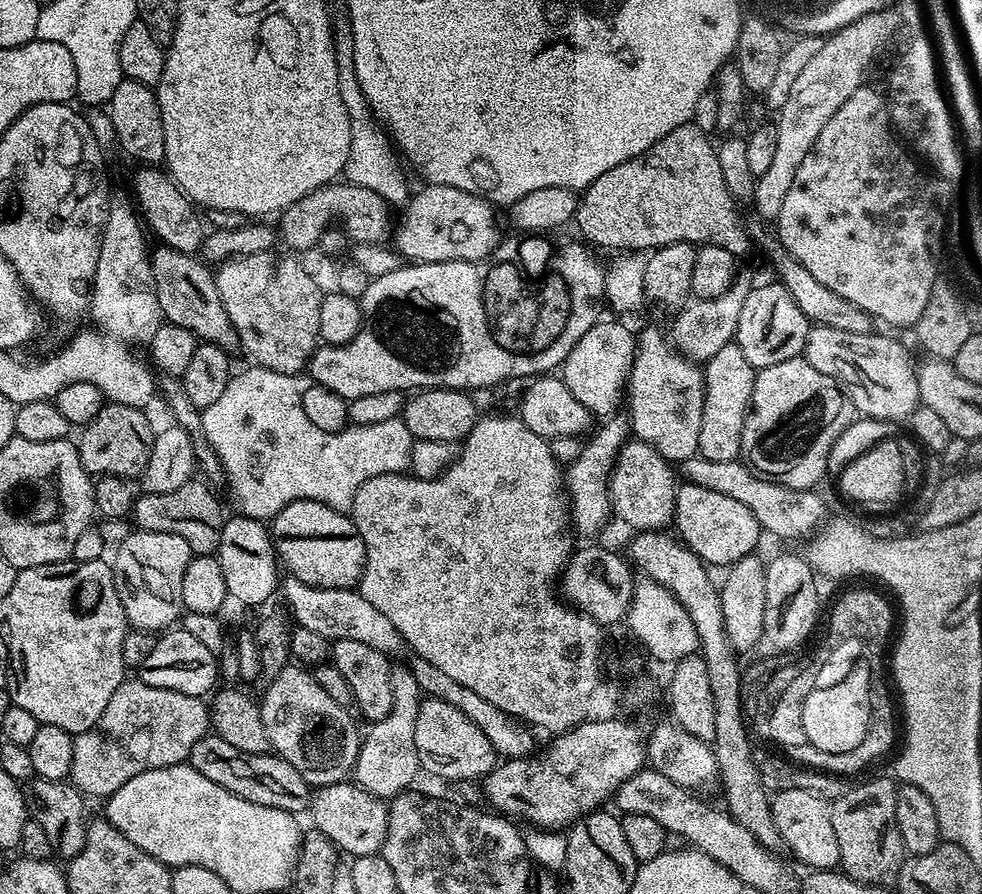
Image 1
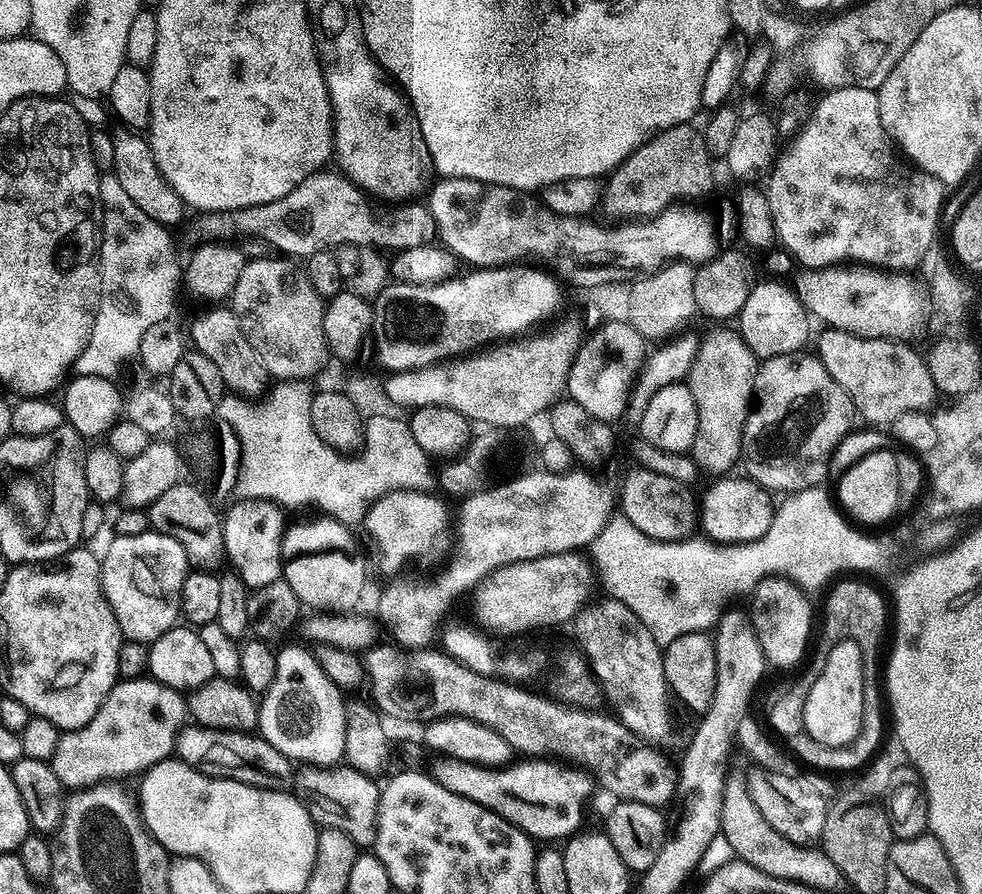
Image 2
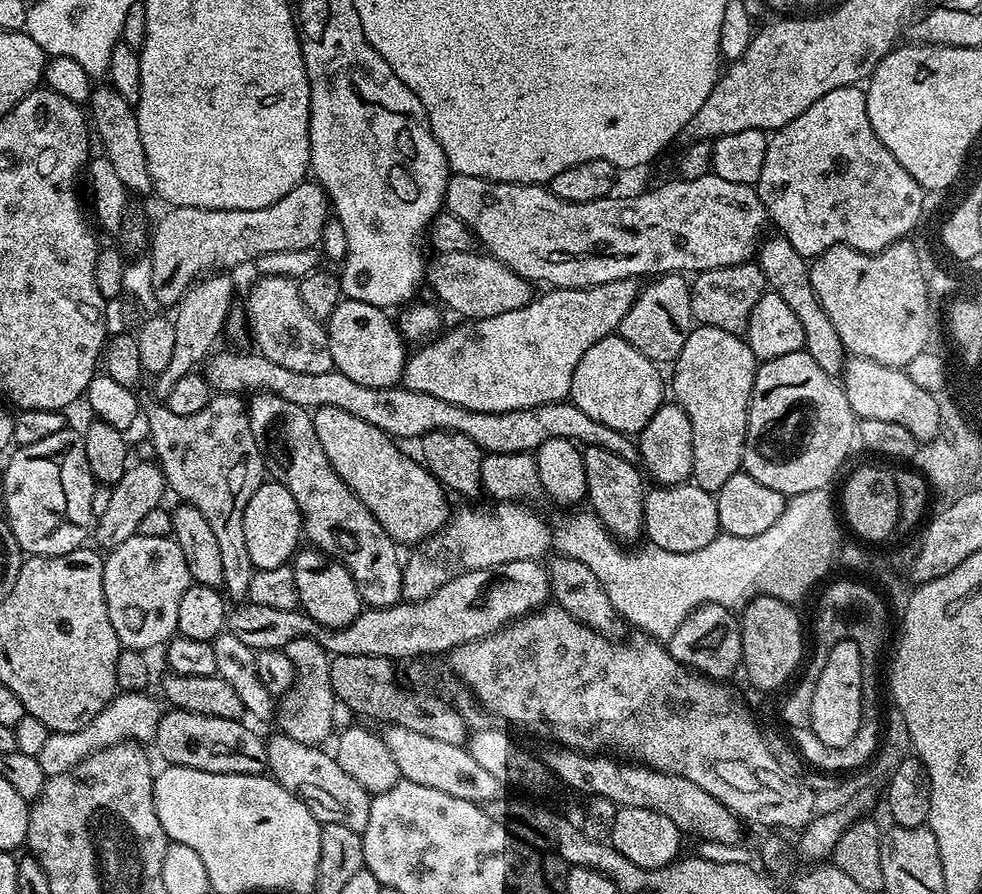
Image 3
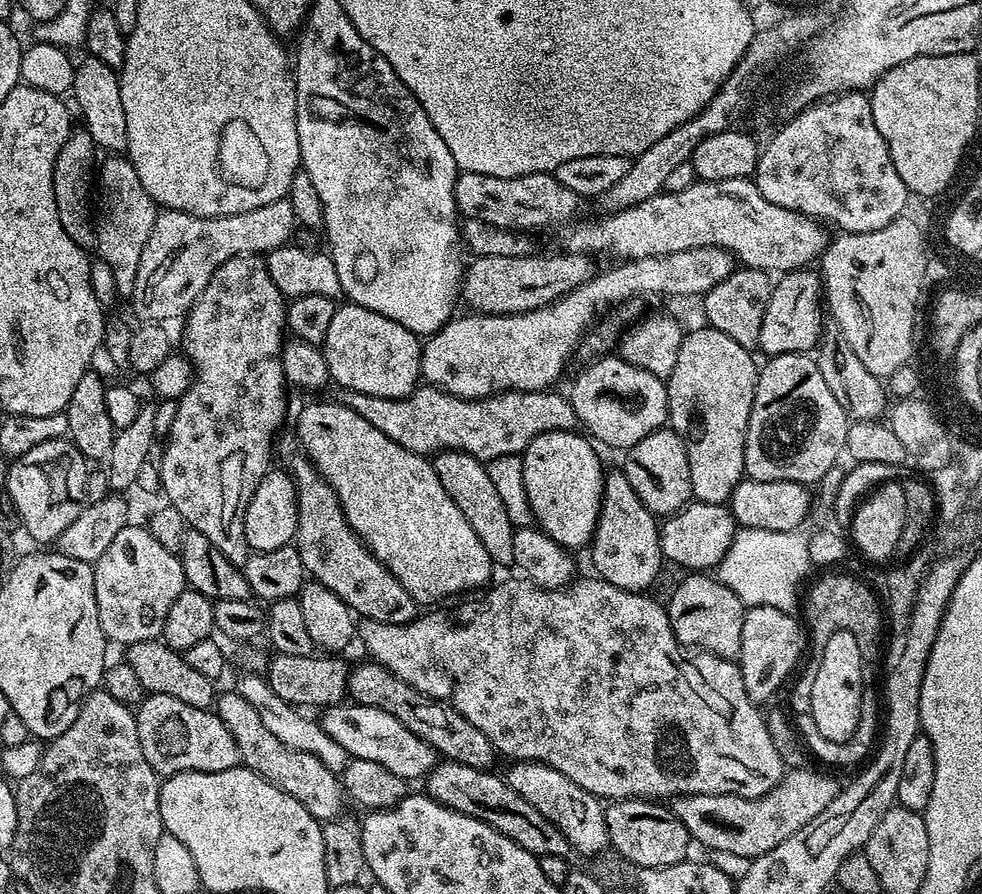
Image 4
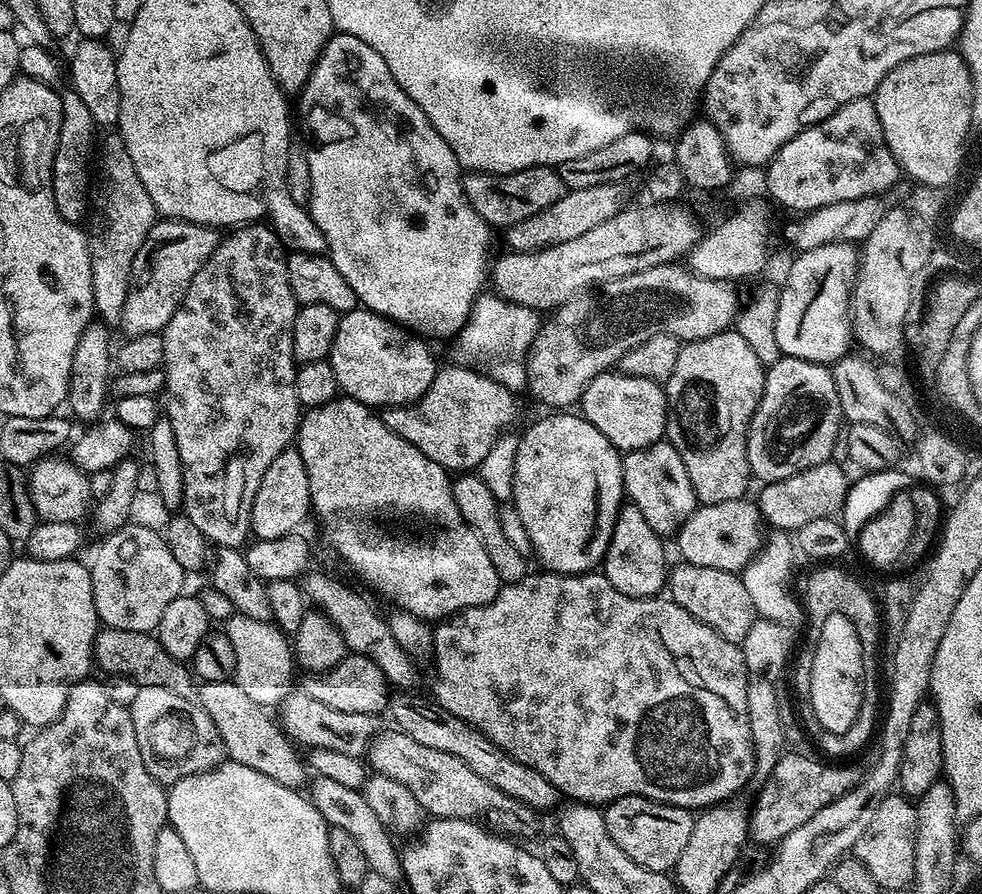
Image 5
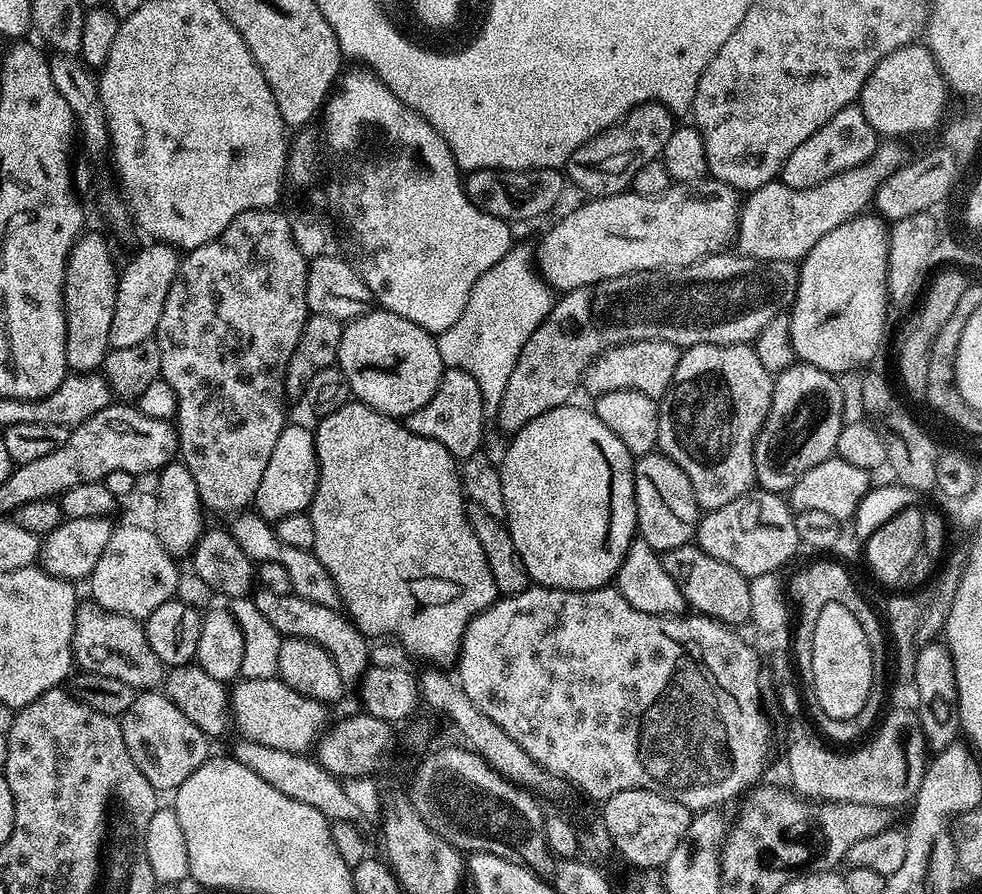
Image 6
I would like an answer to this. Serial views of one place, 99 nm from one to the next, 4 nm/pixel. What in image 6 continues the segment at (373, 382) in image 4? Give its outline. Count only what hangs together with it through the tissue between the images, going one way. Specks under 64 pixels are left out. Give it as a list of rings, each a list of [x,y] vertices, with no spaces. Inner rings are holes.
[[[369,310],[344,324],[338,367],[359,403],[397,418],[407,418],[418,406],[426,406],[440,389],[445,370],[433,333],[383,310]]]

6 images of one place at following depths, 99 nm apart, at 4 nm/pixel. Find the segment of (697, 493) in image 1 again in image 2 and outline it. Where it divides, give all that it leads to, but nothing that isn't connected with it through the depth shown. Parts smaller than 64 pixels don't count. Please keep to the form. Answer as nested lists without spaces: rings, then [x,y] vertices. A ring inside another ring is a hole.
[[[720,478],[717,484],[712,484],[704,493],[701,494],[700,500],[698,496],[698,528],[707,539],[713,544],[745,544],[746,542],[754,542],[758,538],[762,538],[762,534],[766,534],[766,530],[770,530],[770,522],[772,521],[772,513],[774,511],[774,500],[765,489],[758,484],[753,484],[747,478],[741,480],[728,480],[732,478]]]

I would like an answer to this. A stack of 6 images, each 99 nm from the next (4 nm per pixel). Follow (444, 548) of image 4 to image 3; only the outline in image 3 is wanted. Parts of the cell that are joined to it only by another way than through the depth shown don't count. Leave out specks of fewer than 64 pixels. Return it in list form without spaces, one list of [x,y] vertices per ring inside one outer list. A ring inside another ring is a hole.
[[[317,408],[312,412],[314,434],[330,458],[330,466],[346,486],[380,523],[382,530],[397,545],[416,544],[436,536],[450,519],[446,489],[418,462],[404,455],[393,437],[378,426],[346,414],[337,408]]]

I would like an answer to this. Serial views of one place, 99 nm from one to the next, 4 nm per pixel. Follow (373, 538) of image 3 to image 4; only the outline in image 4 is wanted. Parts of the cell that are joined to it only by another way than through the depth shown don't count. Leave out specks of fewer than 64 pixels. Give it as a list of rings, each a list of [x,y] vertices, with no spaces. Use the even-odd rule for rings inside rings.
[[[303,451],[288,456],[287,471],[296,482],[296,501],[300,506],[294,543],[302,554],[305,573],[315,583],[326,586],[361,617],[383,624],[411,624],[418,616],[416,600],[394,578],[388,567],[368,549],[352,529],[334,490]]]

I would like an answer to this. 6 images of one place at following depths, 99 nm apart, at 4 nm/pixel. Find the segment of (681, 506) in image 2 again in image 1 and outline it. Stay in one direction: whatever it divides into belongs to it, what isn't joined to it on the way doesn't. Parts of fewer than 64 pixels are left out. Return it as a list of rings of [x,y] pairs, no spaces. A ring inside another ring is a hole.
[[[635,438],[623,444],[616,460],[612,464],[612,473],[608,475],[608,502],[610,512],[632,530],[648,532],[652,529],[664,530],[673,523],[676,511],[676,489],[678,476],[672,473],[673,465],[658,454],[646,442]]]

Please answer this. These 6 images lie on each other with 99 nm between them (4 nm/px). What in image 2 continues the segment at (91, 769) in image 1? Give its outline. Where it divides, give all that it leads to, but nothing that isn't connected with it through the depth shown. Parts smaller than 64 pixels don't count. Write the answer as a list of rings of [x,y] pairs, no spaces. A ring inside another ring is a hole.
[[[123,678],[117,679],[116,685],[110,690],[110,694],[106,694],[106,698],[102,702],[102,706],[98,710],[98,714],[94,714],[94,718],[90,718],[90,722],[86,722],[86,726],[81,728],[74,728],[65,731],[61,735],[58,742],[58,750],[54,750],[52,759],[50,761],[54,774],[58,774],[58,782],[62,782],[65,789],[79,790],[88,788],[92,784],[103,784],[105,782],[120,782],[125,778],[123,776],[139,777],[147,768],[154,766],[158,762],[169,759],[175,753],[176,739],[180,737],[180,732],[189,723],[190,717],[188,714],[188,702],[185,693],[176,692],[170,686],[166,686],[162,682],[151,678],[141,678],[138,680],[125,680]]]

